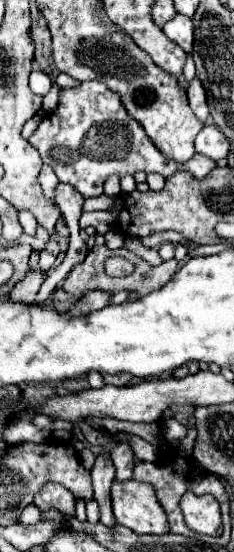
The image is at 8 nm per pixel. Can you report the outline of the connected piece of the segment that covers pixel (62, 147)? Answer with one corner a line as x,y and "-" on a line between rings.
84,81
74,89
62,89
58,109
46,115
28,143
40,151
46,163
52,165
60,183
70,183
84,197
104,195
104,181
110,175
124,177
134,175
136,171
144,171
170,177
182,169
200,179
216,167
214,159
208,159
200,153
182,165
174,159
168,159
154,143
150,143
140,123
126,115
124,105
120,103
120,95
104,87
100,81

